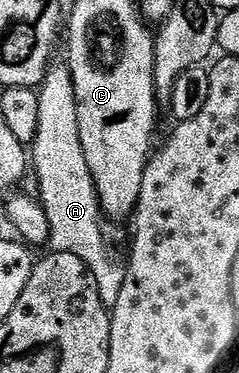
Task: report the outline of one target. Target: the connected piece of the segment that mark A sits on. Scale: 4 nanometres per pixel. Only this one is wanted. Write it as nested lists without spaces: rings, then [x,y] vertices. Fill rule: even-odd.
[[[49,63],[48,73],[38,86],[38,132],[30,145],[30,168],[36,172],[36,188],[40,205],[46,210],[50,224],[47,247],[52,252],[65,252],[82,258],[98,282],[98,294],[110,310],[122,291],[125,265],[112,257],[108,236],[104,233],[106,217],[100,210],[100,199],[82,154],[82,138],[78,134],[76,95],[67,63]]]

